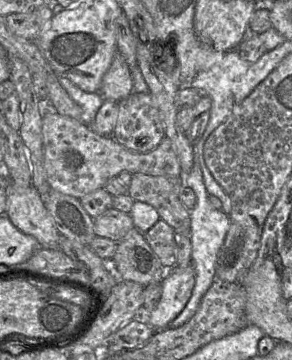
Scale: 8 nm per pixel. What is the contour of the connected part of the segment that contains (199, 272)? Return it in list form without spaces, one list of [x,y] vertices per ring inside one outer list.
[[[194,155],[194,164],[190,172],[183,176],[183,182],[191,188],[197,198],[195,207],[190,211],[191,219],[191,264],[195,270],[195,285],[192,295],[182,312],[171,322],[168,328],[178,328],[189,321],[199,308],[200,302],[215,280],[215,268],[218,253],[224,243],[230,227],[229,216],[223,210],[215,209],[209,202],[198,156]]]

